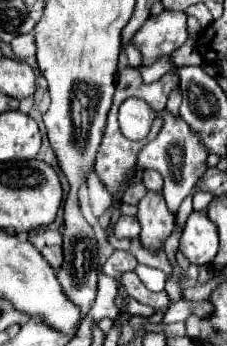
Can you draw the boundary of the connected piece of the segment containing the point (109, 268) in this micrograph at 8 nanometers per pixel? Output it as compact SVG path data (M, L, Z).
M114 250L114 254L108 258L108 262L102 266L102 272L110 278L114 278L118 282L118 292L122 298L128 298L128 292L126 288L120 284L120 278L124 272L132 272L136 268L136 258L130 254L130 252L124 252L124 250Z

